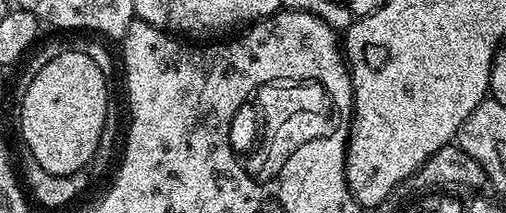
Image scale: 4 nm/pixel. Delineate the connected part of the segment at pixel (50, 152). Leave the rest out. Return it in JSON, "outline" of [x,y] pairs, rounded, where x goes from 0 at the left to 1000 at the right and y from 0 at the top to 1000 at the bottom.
{"outline":[[[119,244],[103,263],[63,357],[47,474],[40,488],[40,638],[47,653],[53,728],[65,732],[99,817],[146,817],[168,803],[198,695],[206,577],[213,563],[213,376],[198,300],[166,244]]]}

